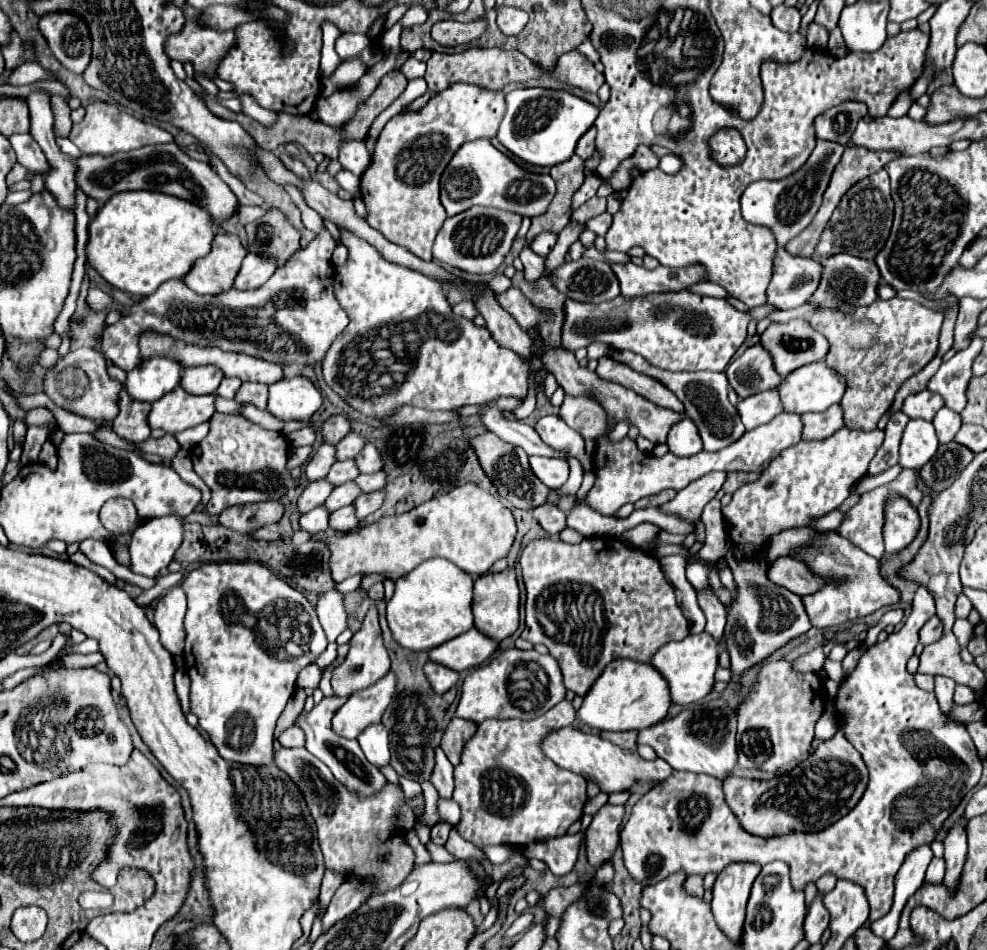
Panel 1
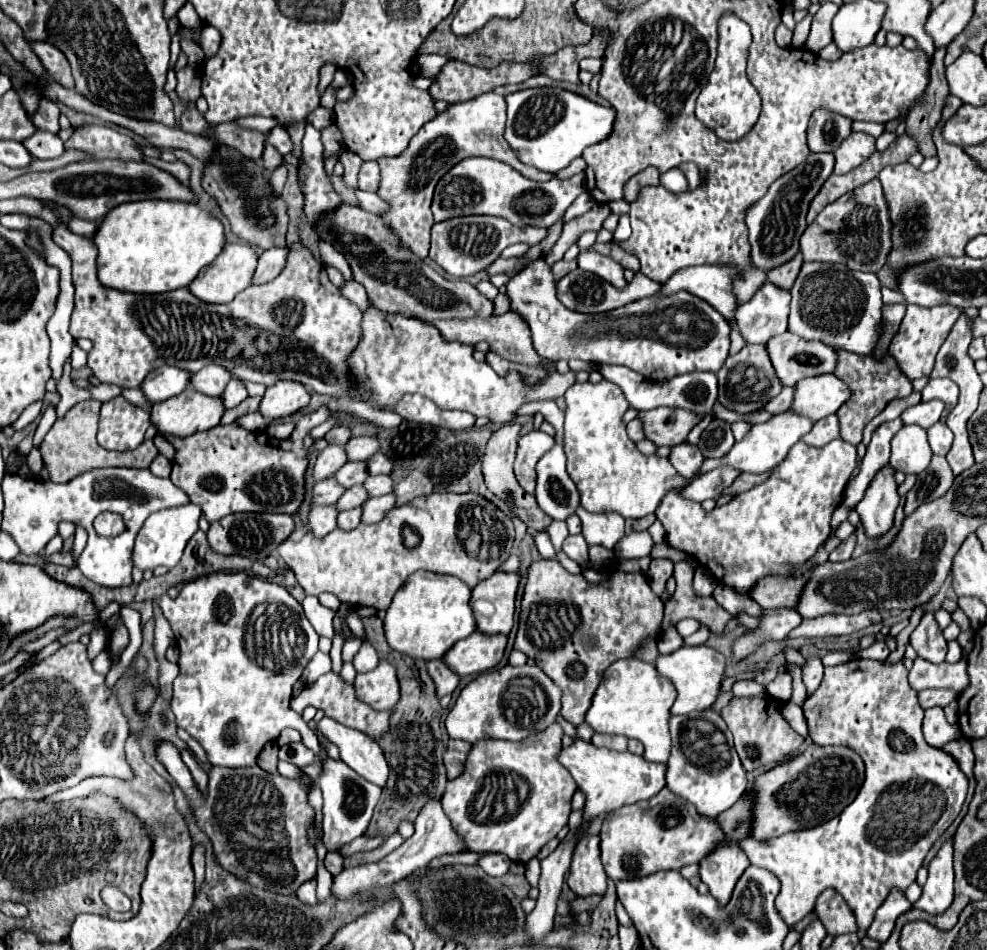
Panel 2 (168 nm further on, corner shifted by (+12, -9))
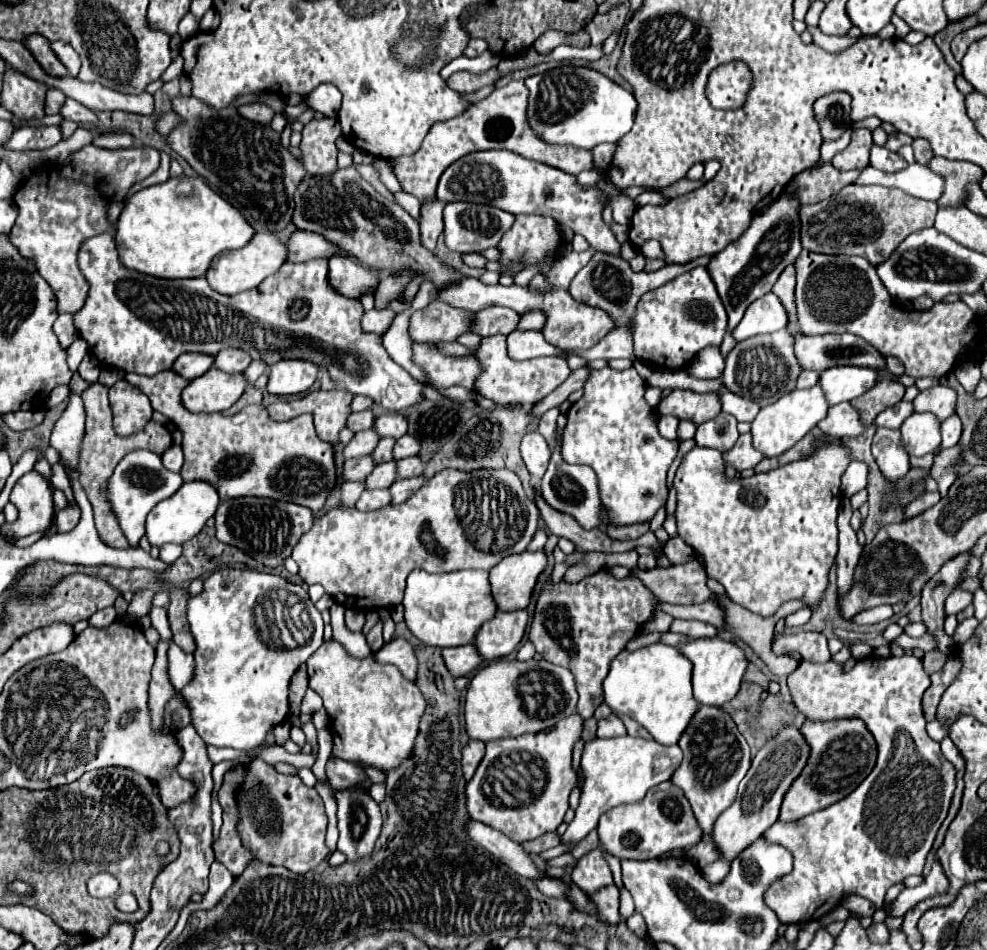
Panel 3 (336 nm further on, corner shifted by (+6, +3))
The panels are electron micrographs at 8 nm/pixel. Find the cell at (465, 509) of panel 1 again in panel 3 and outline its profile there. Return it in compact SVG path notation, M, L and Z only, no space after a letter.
M443 470L439 474L435 474L433 478L429 478L425 482L425 486L421 486L407 502L403 504L395 504L395 506L385 506L385 508L379 508L379 510L373 510L373 512L359 512L355 508L333 508L329 512L325 512L323 516L315 518L313 526L309 532L305 532L301 536L301 540L297 542L297 546L293 548L293 560L299 564L299 574L303 578L303 582L307 584L321 584L325 588L325 592L329 596L335 598L337 604L345 606L345 608L355 608L355 610L361 610L361 612L367 612L367 610L377 610L377 608L389 608L389 606L395 606L403 600L403 590L405 590L405 578L409 576L411 570L415 568L423 568L427 572L455 572L455 570L469 570L469 568L475 568L475 570L491 570L501 558L509 556L509 554L519 554L527 548L527 544L531 542L535 530L537 530L537 520L539 520L539 510L535 506L535 502L531 502L523 488L521 488L521 480L509 472L509 470L477 470L477 472L459 472L459 470Z

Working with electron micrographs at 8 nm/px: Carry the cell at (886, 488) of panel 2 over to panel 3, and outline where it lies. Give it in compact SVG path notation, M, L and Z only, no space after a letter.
M877 428L873 438L873 458L881 470L883 480L899 480L909 472L909 456L903 450L899 430Z

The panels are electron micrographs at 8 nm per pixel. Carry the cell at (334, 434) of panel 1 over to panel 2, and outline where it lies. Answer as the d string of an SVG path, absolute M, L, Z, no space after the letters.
M339 424L339 426L335 426L333 430L329 430L329 432L325 434L325 440L327 440L329 444L347 444L349 438L351 438L351 430L349 430L349 426L345 426L345 424Z

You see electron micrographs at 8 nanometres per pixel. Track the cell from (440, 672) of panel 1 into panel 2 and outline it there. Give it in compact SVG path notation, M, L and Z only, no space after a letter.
M443 660L429 662L427 668L429 668L429 674L431 674L431 678L433 678L435 686L437 686L439 698L445 696L445 694L453 694L453 690L459 686L461 678Z

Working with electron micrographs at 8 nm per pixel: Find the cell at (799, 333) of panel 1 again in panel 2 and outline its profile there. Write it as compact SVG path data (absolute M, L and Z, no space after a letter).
M785 332L767 342L767 352L783 386L795 386L801 378L833 374L837 352L823 342L807 342L793 332Z

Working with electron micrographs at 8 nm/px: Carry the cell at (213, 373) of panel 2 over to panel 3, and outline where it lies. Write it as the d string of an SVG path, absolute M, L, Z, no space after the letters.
M221 350L215 356L213 368L227 372L227 374L239 374L249 366L251 358L247 358L247 354L243 354L243 350Z

